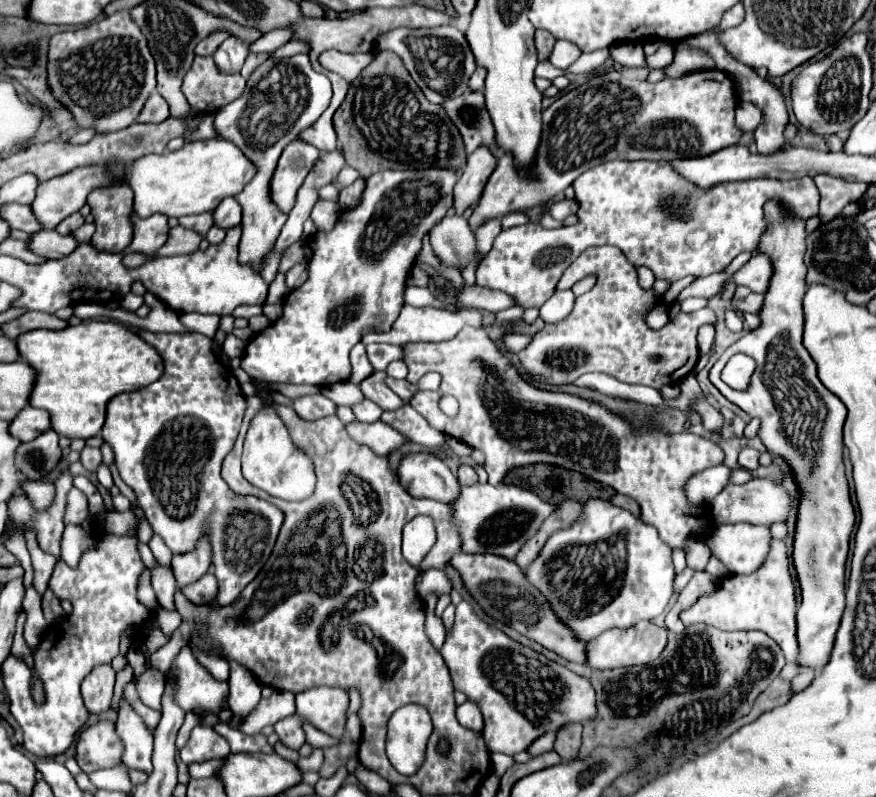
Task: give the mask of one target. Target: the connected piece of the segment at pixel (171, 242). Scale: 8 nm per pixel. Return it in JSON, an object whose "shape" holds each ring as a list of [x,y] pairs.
{"shape":[[[172,227],[170,229],[170,237],[168,241],[156,252],[155,257],[167,257],[174,255],[184,255],[184,253],[192,253],[198,249],[200,241],[204,237],[194,233],[192,229],[184,229],[184,227]]]}

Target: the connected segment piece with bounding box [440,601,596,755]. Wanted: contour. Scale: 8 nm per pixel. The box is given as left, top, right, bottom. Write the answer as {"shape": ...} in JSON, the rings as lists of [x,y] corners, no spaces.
{"shape":[[[468,601],[456,607],[454,625],[446,631],[440,653],[450,669],[454,689],[466,693],[480,707],[484,715],[482,733],[492,753],[516,755],[548,731],[556,733],[568,723],[584,723],[596,717],[596,691],[588,679],[488,625]]]}

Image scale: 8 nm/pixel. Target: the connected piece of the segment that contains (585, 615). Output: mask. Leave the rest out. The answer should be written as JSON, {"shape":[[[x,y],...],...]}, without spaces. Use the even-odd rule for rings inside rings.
{"shape":[[[590,499],[584,503],[580,519],[566,531],[554,533],[544,545],[540,557],[524,569],[528,581],[536,585],[542,595],[552,605],[554,613],[576,633],[578,639],[590,641],[600,633],[620,627],[628,629],[638,621],[650,621],[658,617],[674,593],[674,563],[672,547],[660,541],[658,531],[652,525],[646,525],[642,519],[636,519],[630,511],[612,505],[610,501]]]}

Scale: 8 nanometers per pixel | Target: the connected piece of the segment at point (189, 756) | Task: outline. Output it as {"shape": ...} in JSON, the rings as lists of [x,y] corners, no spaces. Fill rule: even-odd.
{"shape":[[[194,727],[190,741],[186,747],[180,751],[180,759],[190,765],[190,763],[202,763],[208,759],[224,759],[230,755],[230,745],[220,733],[216,733],[212,727]]]}

